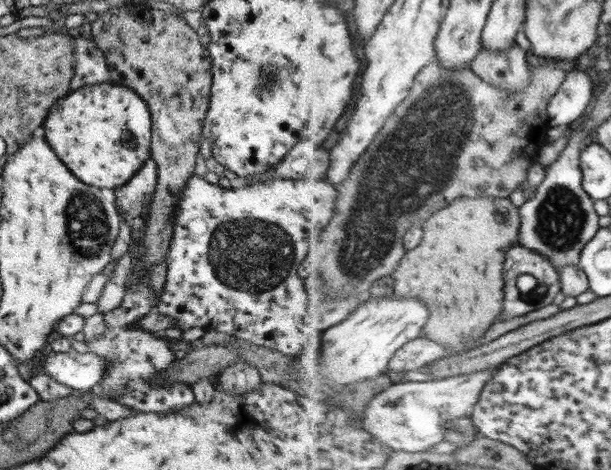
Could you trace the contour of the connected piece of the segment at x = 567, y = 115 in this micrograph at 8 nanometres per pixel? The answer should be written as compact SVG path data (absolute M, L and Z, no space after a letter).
M570 65L559 93L551 99L551 105L548 106L548 125L566 127L582 117L594 99L594 89L594 79L585 71L576 70Z

